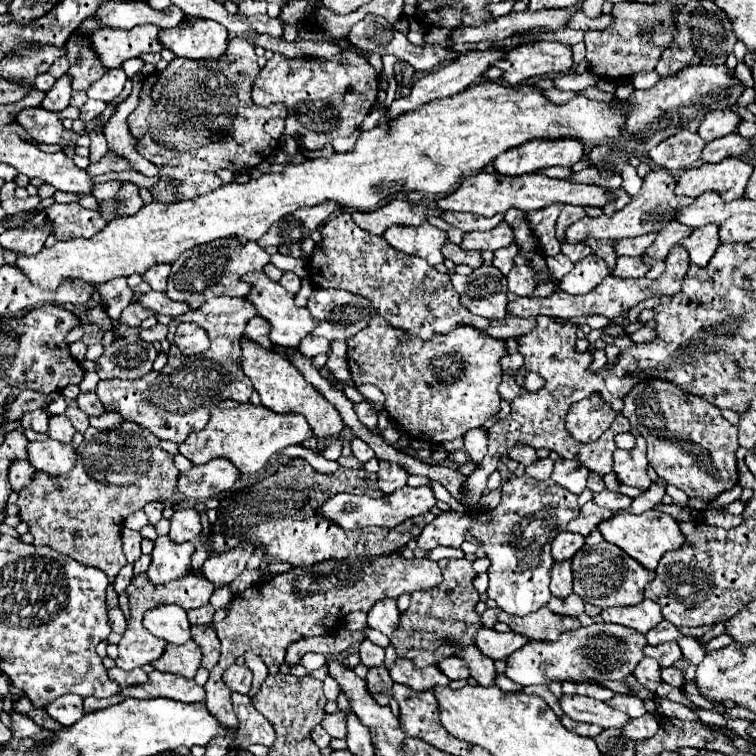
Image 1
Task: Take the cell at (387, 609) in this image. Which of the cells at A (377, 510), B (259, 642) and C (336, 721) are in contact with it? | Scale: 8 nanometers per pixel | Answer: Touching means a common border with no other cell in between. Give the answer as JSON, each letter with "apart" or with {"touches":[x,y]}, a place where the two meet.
{"A":"apart","B":{"touches":[380,600]},"C":"apart"}

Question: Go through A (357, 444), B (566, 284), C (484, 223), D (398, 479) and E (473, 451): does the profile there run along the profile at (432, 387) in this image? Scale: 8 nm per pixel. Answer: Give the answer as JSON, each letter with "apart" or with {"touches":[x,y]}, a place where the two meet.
{"A":"apart","B":"apart","C":"apart","D":"apart","E":{"touches":[470,430]}}

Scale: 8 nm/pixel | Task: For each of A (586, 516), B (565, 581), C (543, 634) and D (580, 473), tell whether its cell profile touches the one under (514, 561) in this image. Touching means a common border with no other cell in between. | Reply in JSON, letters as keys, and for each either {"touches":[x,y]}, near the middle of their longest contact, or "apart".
{"A":{"touches":[572,518]},"B":{"touches":[550,579]},"C":{"touches":[523,615]},"D":{"touches":[562,487]}}

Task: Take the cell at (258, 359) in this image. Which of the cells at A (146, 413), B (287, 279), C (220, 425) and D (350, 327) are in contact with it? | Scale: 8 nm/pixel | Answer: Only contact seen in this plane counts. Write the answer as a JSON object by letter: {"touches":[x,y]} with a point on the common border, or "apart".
{"A":{"touches":[241,367]},"B":"apart","C":{"touches":[290,413]},"D":"apart"}

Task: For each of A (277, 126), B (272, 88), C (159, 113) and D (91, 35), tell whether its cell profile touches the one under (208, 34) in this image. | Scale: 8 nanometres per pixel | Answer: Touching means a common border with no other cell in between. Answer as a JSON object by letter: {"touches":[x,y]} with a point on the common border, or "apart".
{"A":"apart","B":"apart","C":{"touches":[204,59]},"D":{"touches":[159,39]}}

